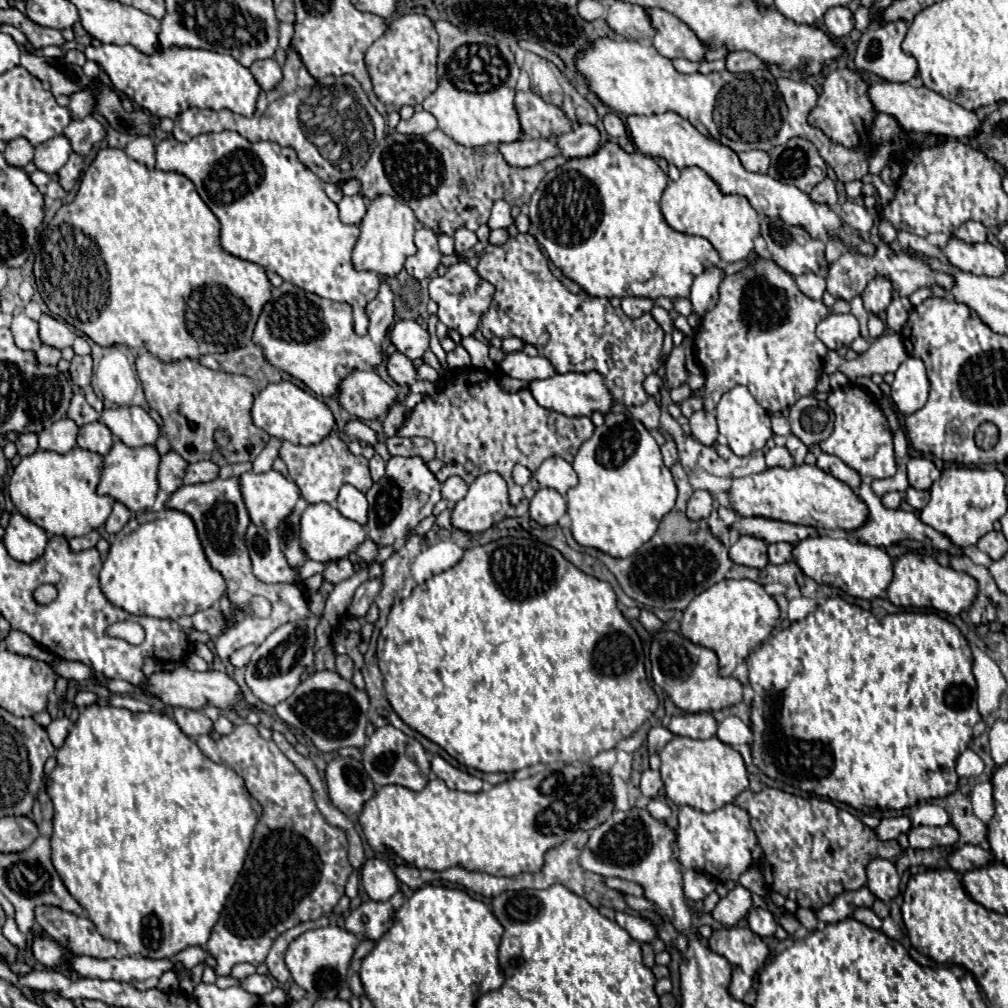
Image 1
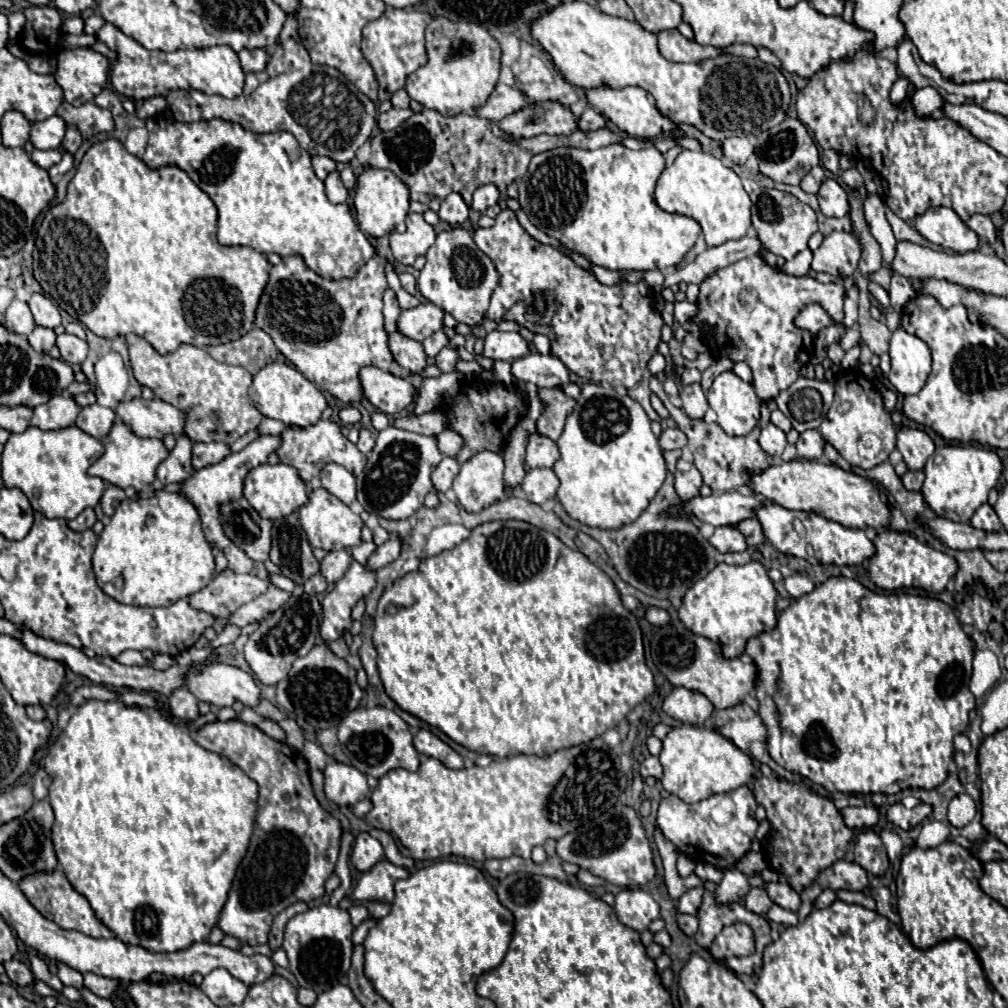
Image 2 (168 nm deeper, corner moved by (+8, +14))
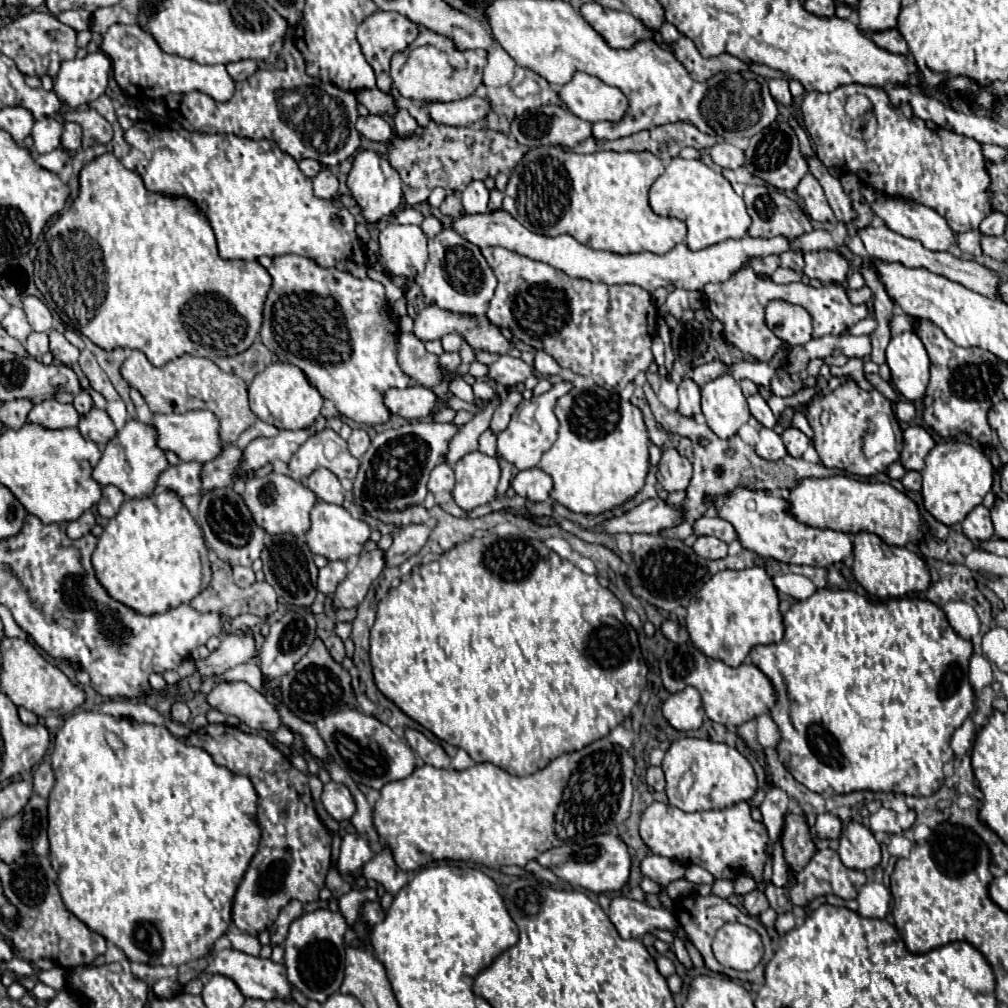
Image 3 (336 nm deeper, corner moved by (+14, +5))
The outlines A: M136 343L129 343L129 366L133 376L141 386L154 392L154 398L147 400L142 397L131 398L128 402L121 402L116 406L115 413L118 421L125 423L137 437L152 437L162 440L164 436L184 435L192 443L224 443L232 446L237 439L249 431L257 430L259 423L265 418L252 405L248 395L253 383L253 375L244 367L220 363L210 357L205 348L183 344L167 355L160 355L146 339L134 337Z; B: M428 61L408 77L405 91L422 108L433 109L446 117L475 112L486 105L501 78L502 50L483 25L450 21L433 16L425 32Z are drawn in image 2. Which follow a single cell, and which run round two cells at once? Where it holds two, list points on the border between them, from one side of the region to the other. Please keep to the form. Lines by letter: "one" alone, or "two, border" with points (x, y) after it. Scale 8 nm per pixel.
A: two, border (154, 397), (169, 402), (184, 415), (183, 434)
B: one

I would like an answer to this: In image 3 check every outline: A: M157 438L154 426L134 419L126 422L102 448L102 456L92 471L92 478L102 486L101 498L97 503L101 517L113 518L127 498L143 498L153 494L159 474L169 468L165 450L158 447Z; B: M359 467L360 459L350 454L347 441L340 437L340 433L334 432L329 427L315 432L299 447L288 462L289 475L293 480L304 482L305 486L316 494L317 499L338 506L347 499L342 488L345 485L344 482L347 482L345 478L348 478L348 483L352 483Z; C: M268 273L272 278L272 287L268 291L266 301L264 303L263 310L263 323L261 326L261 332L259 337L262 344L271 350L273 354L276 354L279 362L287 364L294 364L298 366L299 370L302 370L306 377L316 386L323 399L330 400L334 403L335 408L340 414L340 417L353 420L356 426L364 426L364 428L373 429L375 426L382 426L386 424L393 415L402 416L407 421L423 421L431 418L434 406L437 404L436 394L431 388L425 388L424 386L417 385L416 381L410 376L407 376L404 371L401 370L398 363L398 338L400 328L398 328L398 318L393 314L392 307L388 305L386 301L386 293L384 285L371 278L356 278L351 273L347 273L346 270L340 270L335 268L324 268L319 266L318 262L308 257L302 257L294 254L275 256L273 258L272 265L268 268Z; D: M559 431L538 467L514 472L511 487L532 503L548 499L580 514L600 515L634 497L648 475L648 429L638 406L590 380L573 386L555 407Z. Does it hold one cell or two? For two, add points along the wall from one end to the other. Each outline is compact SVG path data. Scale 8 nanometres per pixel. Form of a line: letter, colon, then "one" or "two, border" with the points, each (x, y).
A: two, border (102, 487), (108, 484), (115, 485), (127, 497)
B: two, border (304, 482), (318, 468), (327, 468), (343, 482)
C: two, border (416, 385), (413, 384), (403, 388), (391, 387), (385, 393), (383, 401), (392, 413)
D: two, border (538, 467), (543, 469), (552, 480), (549, 498)

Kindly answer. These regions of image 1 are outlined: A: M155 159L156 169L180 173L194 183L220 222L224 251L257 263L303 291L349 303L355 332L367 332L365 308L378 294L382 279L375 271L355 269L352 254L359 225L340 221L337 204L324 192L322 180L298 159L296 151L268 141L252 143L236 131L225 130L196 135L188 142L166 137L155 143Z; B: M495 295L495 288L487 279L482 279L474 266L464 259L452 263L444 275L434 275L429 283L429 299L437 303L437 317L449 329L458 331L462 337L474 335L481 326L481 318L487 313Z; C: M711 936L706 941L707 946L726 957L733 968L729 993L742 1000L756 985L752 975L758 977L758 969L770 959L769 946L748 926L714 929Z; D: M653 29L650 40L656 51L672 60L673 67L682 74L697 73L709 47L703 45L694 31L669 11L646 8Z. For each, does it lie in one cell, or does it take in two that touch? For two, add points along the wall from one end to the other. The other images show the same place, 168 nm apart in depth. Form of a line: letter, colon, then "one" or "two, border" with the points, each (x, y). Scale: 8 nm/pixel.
A: one
B: one
C: one
D: two, border (672, 60), (683, 57), (699, 62)

